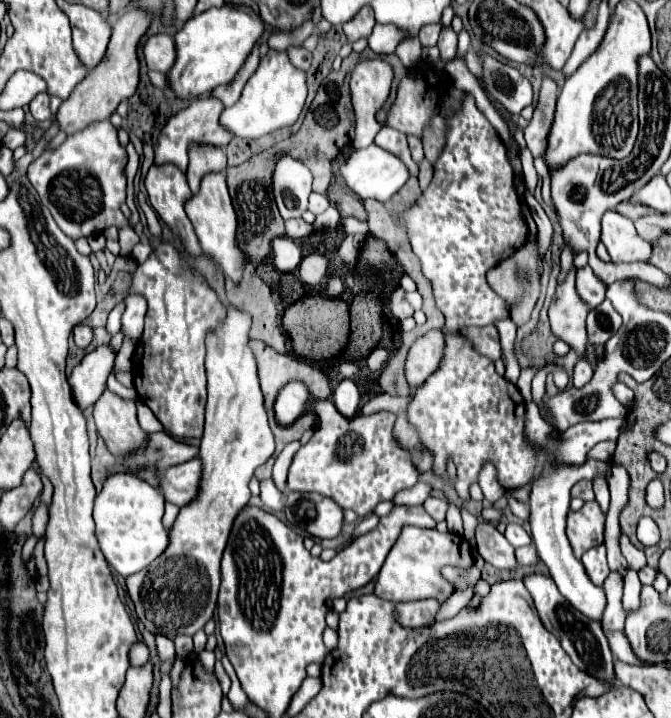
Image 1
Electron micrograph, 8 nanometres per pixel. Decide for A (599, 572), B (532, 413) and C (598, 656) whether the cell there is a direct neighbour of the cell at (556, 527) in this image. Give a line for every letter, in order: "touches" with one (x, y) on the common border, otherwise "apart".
A: touches (588, 574)
B: touches (553, 467)
C: touches (570, 602)

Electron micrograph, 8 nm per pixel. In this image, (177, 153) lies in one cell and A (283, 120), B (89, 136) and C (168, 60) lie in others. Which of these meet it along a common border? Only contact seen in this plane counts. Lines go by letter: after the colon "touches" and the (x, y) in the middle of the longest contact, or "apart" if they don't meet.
A: touches (222, 125)
B: apart
C: apart

